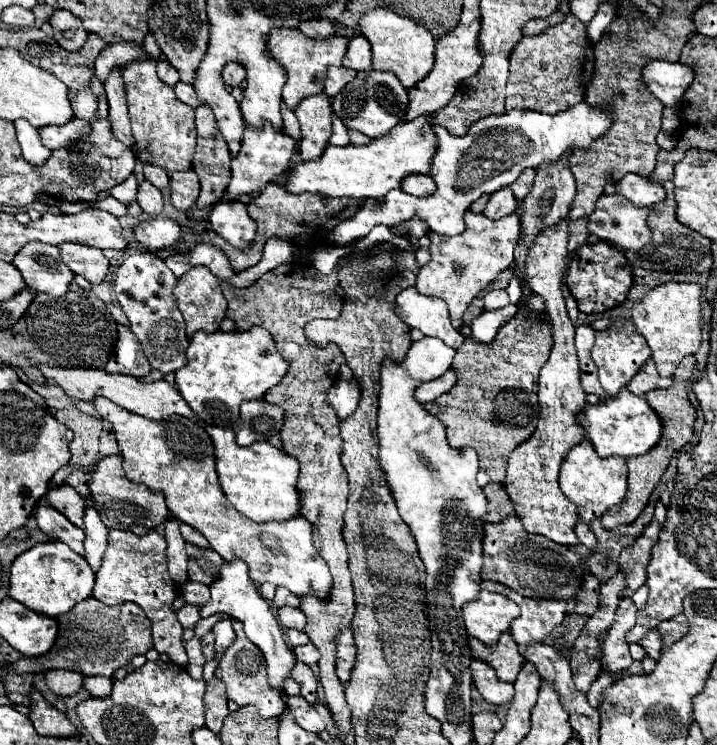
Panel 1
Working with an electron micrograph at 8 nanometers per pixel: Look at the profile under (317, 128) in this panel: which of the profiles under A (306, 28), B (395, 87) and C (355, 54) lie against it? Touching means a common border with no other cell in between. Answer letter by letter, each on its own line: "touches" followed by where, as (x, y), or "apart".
A: apart
B: touches (332, 109)
C: apart

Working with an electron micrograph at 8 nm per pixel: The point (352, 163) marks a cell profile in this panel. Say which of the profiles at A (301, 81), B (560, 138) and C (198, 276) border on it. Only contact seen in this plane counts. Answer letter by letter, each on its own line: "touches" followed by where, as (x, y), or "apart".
A: apart
B: touches (435, 148)
C: apart

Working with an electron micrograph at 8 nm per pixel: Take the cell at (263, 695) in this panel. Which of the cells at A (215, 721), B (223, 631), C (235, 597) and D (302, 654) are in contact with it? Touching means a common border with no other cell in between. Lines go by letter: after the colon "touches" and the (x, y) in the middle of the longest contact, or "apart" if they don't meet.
A: touches (224, 684)
B: touches (232, 643)
C: touches (259, 651)
D: apart

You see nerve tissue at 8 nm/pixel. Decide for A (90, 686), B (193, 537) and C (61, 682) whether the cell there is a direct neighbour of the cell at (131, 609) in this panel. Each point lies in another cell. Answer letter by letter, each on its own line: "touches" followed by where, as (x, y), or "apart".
A: touches (99, 674)
B: apart
C: touches (66, 669)

